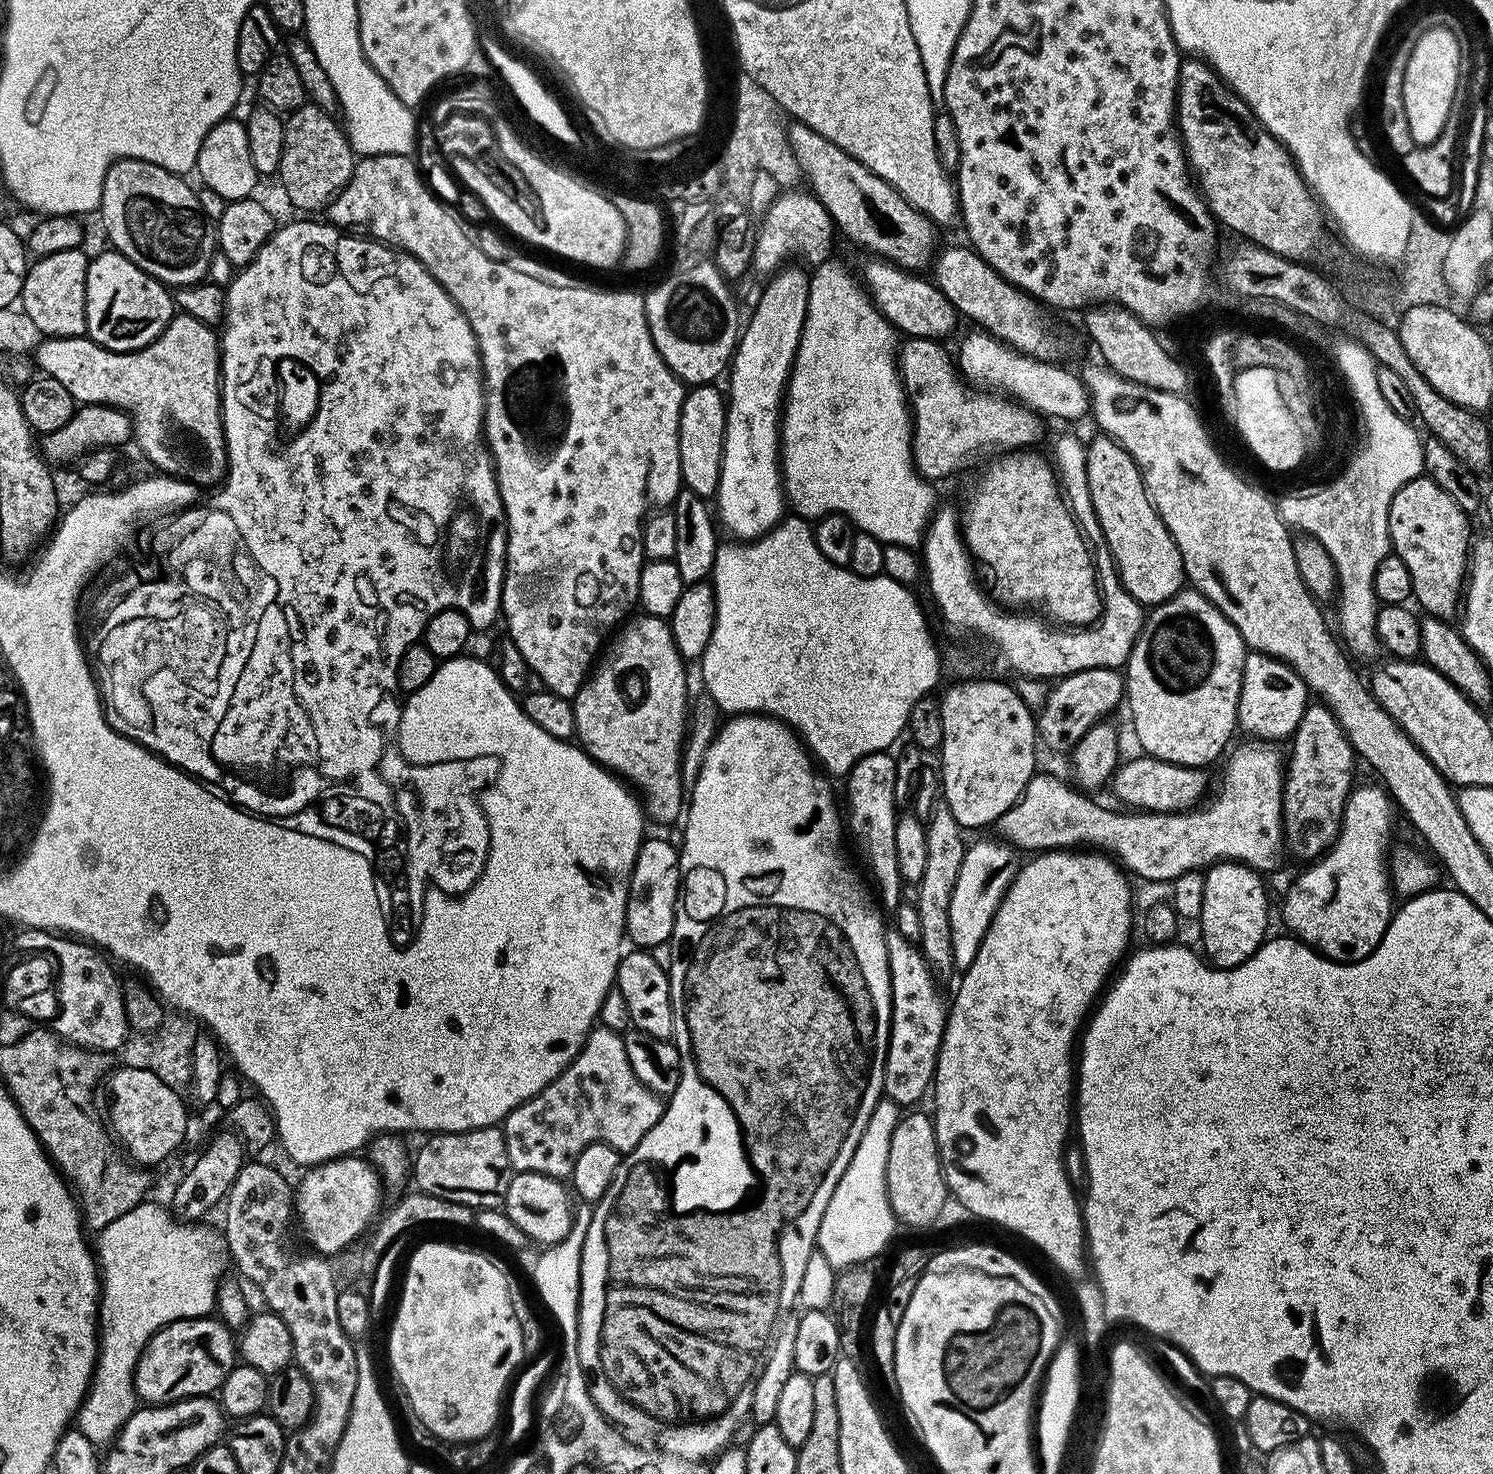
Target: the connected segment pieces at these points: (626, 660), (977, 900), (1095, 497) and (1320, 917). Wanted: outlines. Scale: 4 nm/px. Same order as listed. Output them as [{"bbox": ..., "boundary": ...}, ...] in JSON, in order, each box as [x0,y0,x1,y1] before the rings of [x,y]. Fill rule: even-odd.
[{"bbox":[571,614,690,824],"boundary":[[[640,614],[637,620],[631,620],[615,633],[602,659],[584,681],[580,693],[571,701],[576,728],[574,736],[579,747],[592,759],[597,760],[609,772],[623,778],[639,793],[643,807],[651,819],[653,816],[658,823],[668,824],[671,820],[681,819],[682,805],[686,800],[686,788],[681,781],[682,745],[686,740],[686,717],[690,712],[688,676],[684,673],[686,661],[676,648],[667,619]],[[659,784],[668,787],[668,800],[660,800],[656,793]]]},{"bbox":[950,840,1022,969],"boundary":[[[980,840],[967,847],[954,886],[954,894],[950,898],[950,942],[954,946],[957,969],[968,969],[970,962],[978,958],[982,938],[986,938],[986,930],[990,930],[990,922],[994,922],[998,906],[1022,867],[1019,856],[1021,857],[1019,851],[1004,840],[1000,840],[1000,843]]]},{"bbox":[1086,434,1185,606],"boundary":[[[1096,434],[1092,441],[1089,439],[1086,447],[1090,498],[1124,588],[1141,606],[1166,602],[1185,587],[1184,563],[1170,530],[1148,497],[1134,458],[1130,458],[1117,440],[1103,434]]]},{"bbox":[1284,784,1394,964],"boundary":[[[1368,784],[1365,788],[1357,787],[1348,797],[1348,803],[1345,806],[1343,824],[1340,825],[1339,839],[1332,845],[1330,851],[1323,858],[1307,865],[1305,872],[1297,878],[1292,884],[1292,889],[1284,896],[1284,924],[1289,928],[1295,939],[1305,943],[1310,948],[1316,949],[1322,956],[1327,956],[1329,960],[1334,960],[1342,964],[1354,964],[1357,960],[1364,960],[1370,955],[1377,946],[1380,945],[1380,939],[1383,938],[1385,930],[1388,928],[1388,921],[1394,915],[1394,889],[1390,883],[1390,847],[1388,848],[1388,835],[1392,832],[1392,808],[1394,812],[1394,801],[1383,787]]]}]

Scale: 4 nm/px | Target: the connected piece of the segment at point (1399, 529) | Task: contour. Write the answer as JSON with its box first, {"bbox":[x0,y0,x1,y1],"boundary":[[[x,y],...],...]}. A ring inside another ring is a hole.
{"bbox":[1388,478,1470,618],"boundary":[[[1427,478],[1412,480],[1394,494],[1388,511],[1388,539],[1391,551],[1402,562],[1412,575],[1412,595],[1415,603],[1420,603],[1427,615],[1441,618],[1452,618],[1457,615],[1458,605],[1462,600],[1462,589],[1466,584],[1466,573],[1470,559],[1470,539],[1468,540],[1469,517],[1456,505],[1454,498]]]}

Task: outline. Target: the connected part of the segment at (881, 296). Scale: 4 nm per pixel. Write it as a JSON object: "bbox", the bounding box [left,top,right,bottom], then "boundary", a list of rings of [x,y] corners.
{"bbox":[862,258,958,341],"boundary":[[[879,258],[871,262],[873,264],[862,275],[863,283],[876,307],[891,322],[897,333],[908,338],[921,336],[927,340],[939,341],[944,338],[940,336],[948,336],[955,330],[956,320],[958,321],[956,308],[931,279],[923,280],[923,275],[913,274]]]}

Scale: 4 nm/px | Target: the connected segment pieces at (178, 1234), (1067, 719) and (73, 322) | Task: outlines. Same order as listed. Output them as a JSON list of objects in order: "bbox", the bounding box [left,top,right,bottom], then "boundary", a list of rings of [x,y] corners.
[{"bbox":[74,1202,226,1446],"boundary":[[[141,1202],[137,1204],[134,1210],[122,1214],[122,1218],[114,1218],[114,1222],[110,1222],[110,1226],[99,1229],[97,1236],[100,1237],[97,1238],[96,1244],[94,1240],[94,1255],[98,1261],[98,1271],[102,1277],[100,1281],[100,1307],[98,1309],[98,1355],[96,1358],[96,1370],[92,1374],[92,1382],[88,1389],[88,1395],[85,1396],[83,1404],[80,1405],[79,1412],[74,1417],[74,1424],[78,1431],[86,1434],[86,1438],[90,1438],[92,1443],[97,1446],[111,1445],[121,1426],[132,1417],[133,1412],[138,1407],[136,1363],[140,1361],[140,1356],[144,1353],[144,1347],[150,1342],[150,1338],[159,1328],[165,1328],[166,1325],[172,1324],[175,1320],[198,1320],[211,1317],[216,1307],[216,1290],[217,1285],[222,1280],[220,1271],[224,1268],[224,1260],[226,1264],[224,1253],[226,1245],[217,1233],[215,1236],[210,1229],[203,1228],[205,1225],[200,1222],[178,1222],[177,1217],[167,1207],[164,1207],[165,1209],[159,1208],[156,1204],[148,1203]]]},{"bbox":[1038,668,1125,748],"boundary":[[[1091,668],[1057,679],[1049,687],[1044,705],[1038,710],[1038,732],[1043,743],[1045,740],[1052,748],[1075,748],[1093,726],[1108,718],[1119,704],[1121,707],[1125,696],[1125,677],[1114,668]]]},{"bbox":[19,248,89,337],"boundary":[[[71,248],[31,261],[28,272],[24,275],[24,289],[20,291],[19,300],[41,337],[84,336],[87,333],[84,311],[89,259],[89,253],[84,253],[80,248]]]}]

